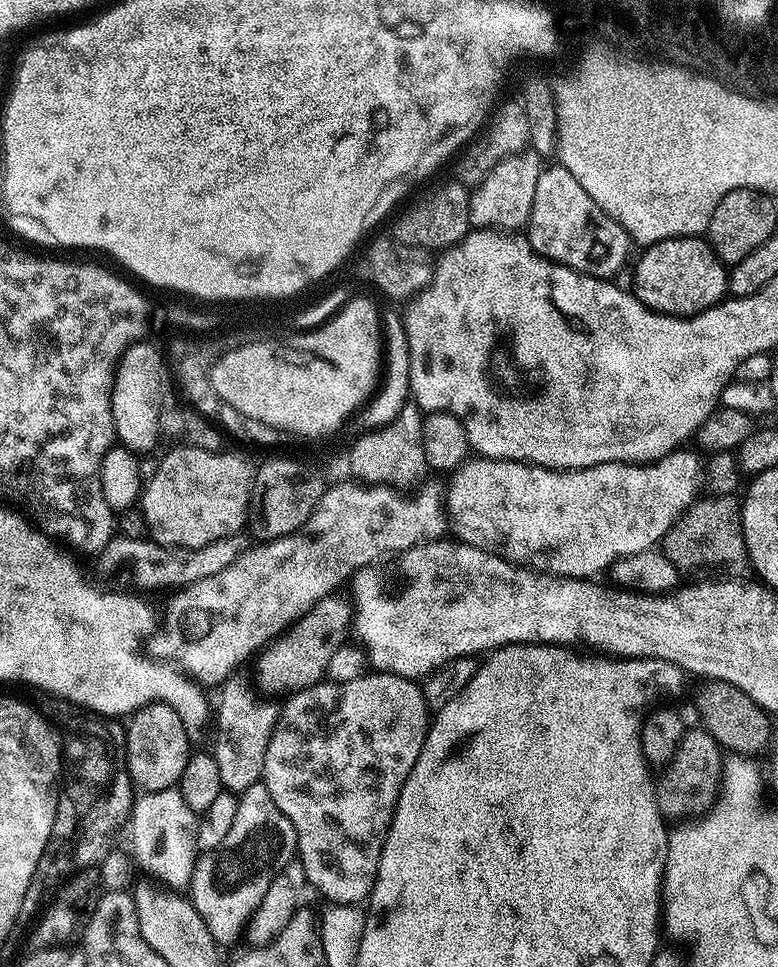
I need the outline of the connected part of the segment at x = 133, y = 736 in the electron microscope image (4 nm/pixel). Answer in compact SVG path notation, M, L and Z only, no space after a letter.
M148 704L133 712L126 724L128 746L128 780L140 787L141 793L157 792L179 785L182 770L190 755L190 737L182 726L182 720L170 706Z

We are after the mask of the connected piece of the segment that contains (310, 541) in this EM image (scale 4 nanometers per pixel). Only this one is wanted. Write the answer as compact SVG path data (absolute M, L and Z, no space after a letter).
M351 483L325 487L319 506L313 510L300 531L279 536L276 540L260 542L264 544L257 548L256 545L249 547L248 551L240 555L238 562L226 566L226 570L183 587L179 591L180 596L171 602L168 618L165 622L163 619L159 634L155 637L155 651L161 657L170 658L171 663L198 684L219 686L239 669L236 667L247 656L255 657L305 612L309 612L319 600L333 595L339 589L336 588L339 584L347 585L363 568L371 568L377 562L395 557L419 544L441 539L449 531L446 496L436 484L425 483L416 490L421 492L405 494L391 486Z

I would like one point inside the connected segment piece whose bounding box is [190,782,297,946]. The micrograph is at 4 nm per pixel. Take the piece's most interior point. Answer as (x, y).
(227, 884)

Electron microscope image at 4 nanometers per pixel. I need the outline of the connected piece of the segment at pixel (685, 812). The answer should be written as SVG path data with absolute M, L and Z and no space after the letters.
M700 726L689 727L674 758L656 784L656 801L660 815L667 821L680 822L710 812L721 795L722 781L726 776L726 763L724 764L723 758L725 759L722 749L711 734Z

